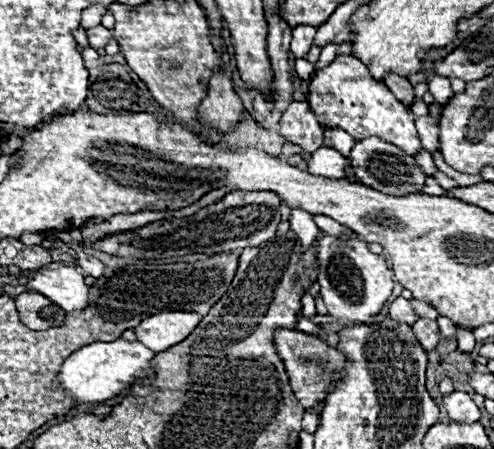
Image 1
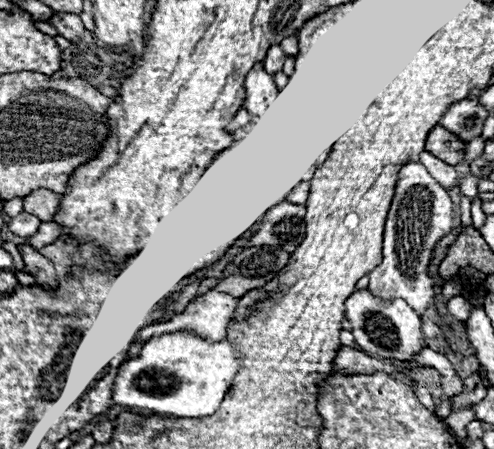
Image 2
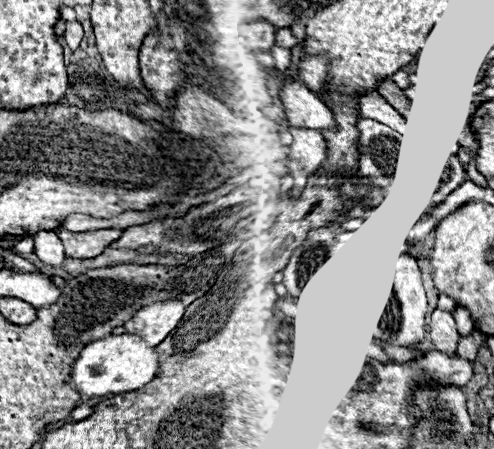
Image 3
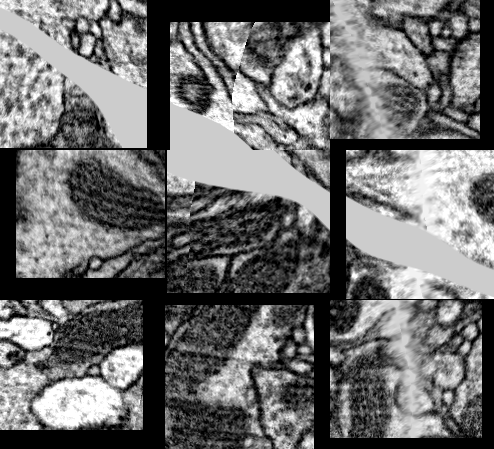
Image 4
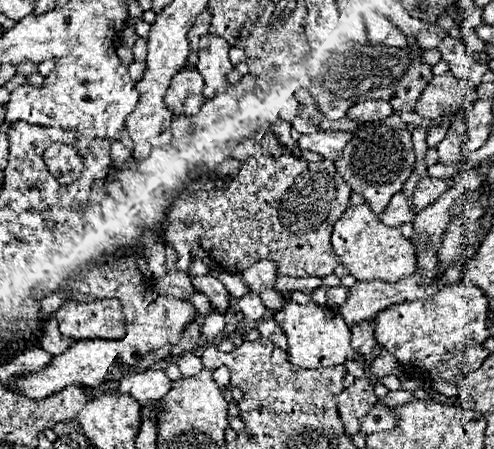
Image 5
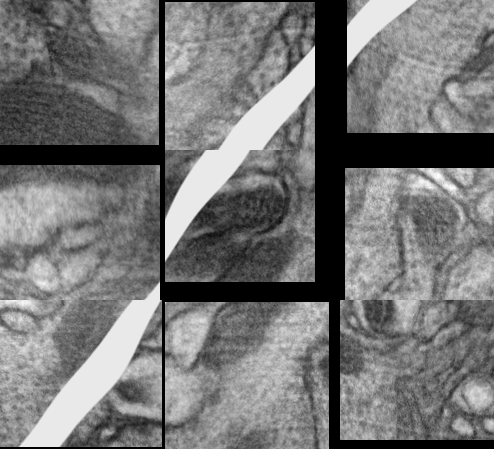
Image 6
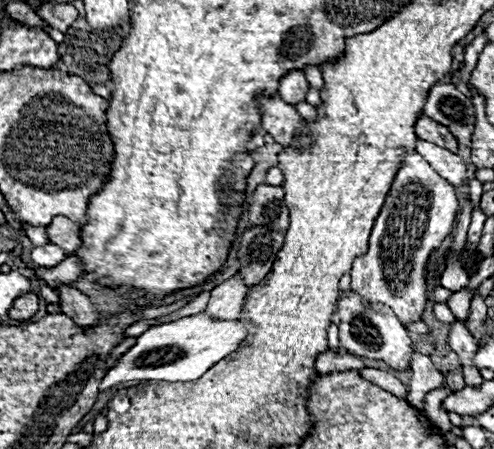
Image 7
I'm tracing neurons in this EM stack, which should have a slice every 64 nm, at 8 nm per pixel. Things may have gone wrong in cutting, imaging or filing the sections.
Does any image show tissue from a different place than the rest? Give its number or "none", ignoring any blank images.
5

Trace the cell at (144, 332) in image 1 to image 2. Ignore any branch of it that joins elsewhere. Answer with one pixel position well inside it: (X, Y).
(208, 317)

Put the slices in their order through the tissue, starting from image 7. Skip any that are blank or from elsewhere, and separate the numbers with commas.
7, 2, 6, 3, 4, 1

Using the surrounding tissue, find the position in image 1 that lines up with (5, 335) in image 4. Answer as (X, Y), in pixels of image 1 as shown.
(35, 288)

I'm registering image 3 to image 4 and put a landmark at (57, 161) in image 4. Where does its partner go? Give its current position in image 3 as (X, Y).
(38, 140)

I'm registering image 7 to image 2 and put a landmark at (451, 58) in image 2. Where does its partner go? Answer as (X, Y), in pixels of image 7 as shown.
(406, 39)

